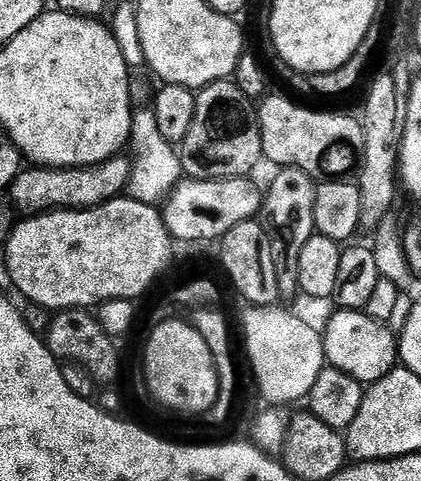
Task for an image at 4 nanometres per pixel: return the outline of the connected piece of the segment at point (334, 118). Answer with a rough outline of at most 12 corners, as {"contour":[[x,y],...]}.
{"contour":[[284,96],[258,108],[263,159],[324,178],[340,110]]}

